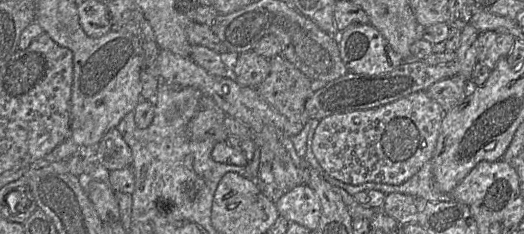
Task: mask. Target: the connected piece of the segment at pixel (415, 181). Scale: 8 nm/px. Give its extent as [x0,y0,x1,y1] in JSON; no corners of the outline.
[304,119,453,202]

